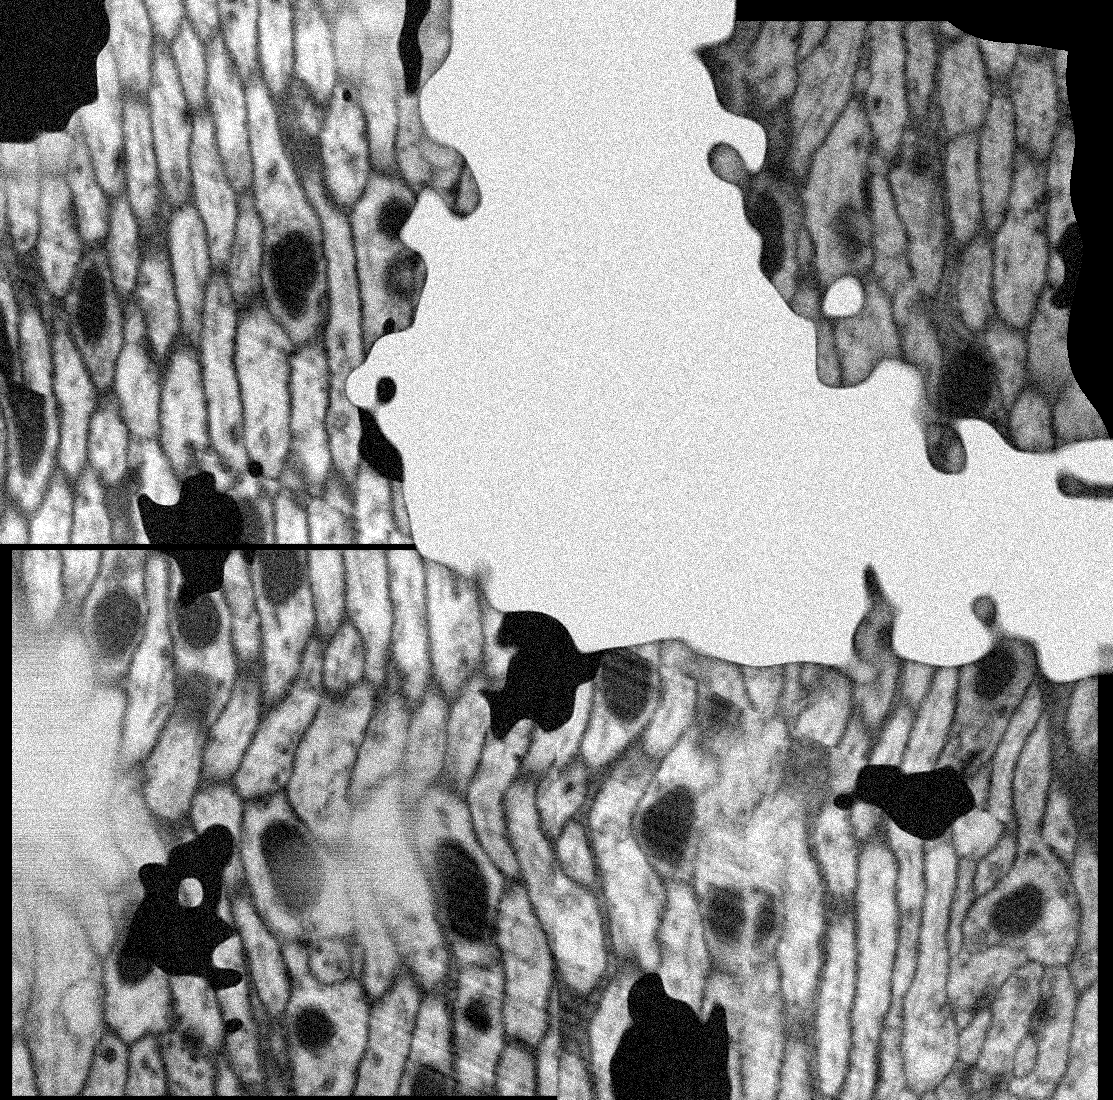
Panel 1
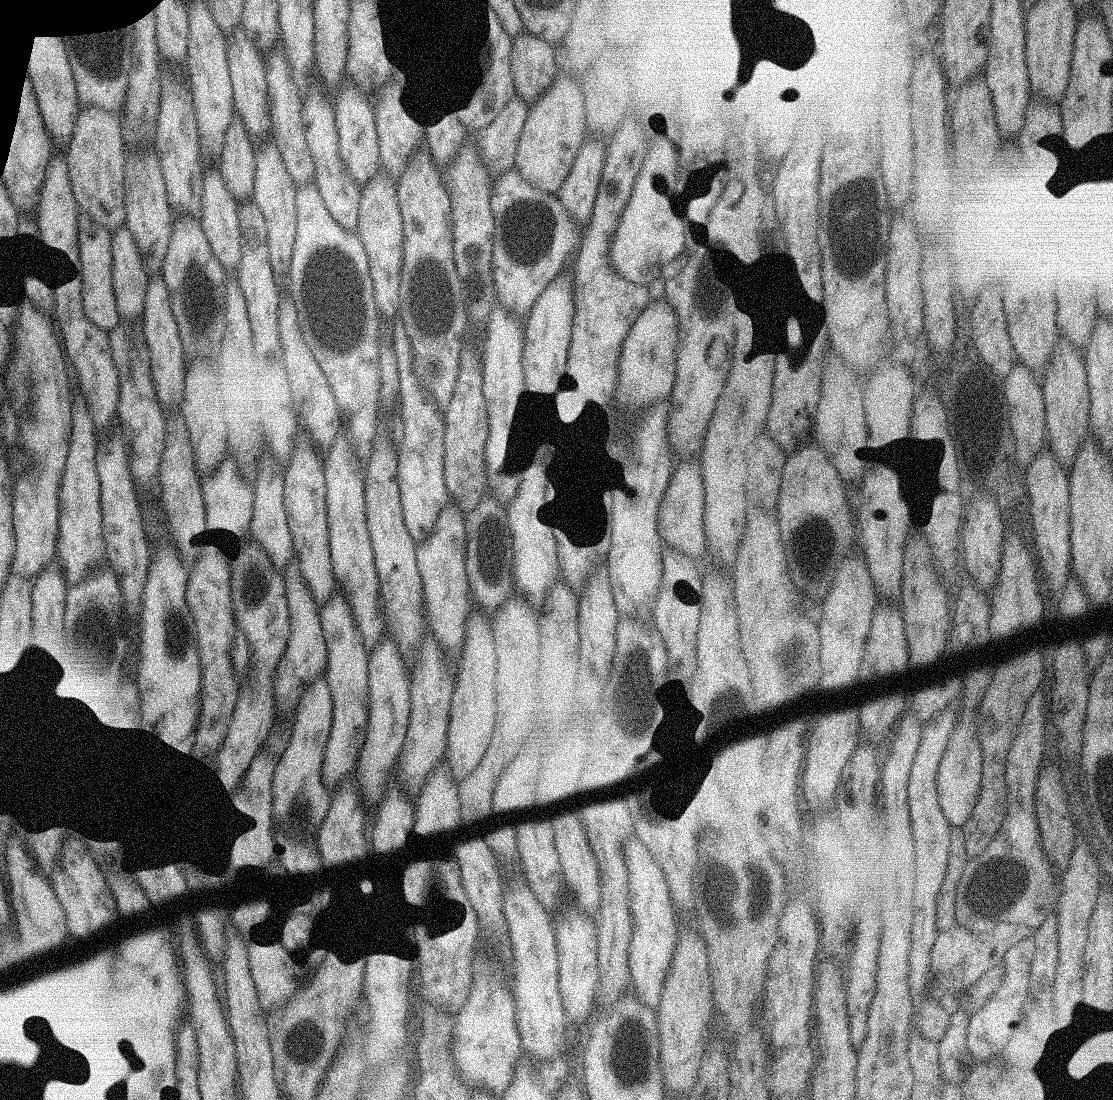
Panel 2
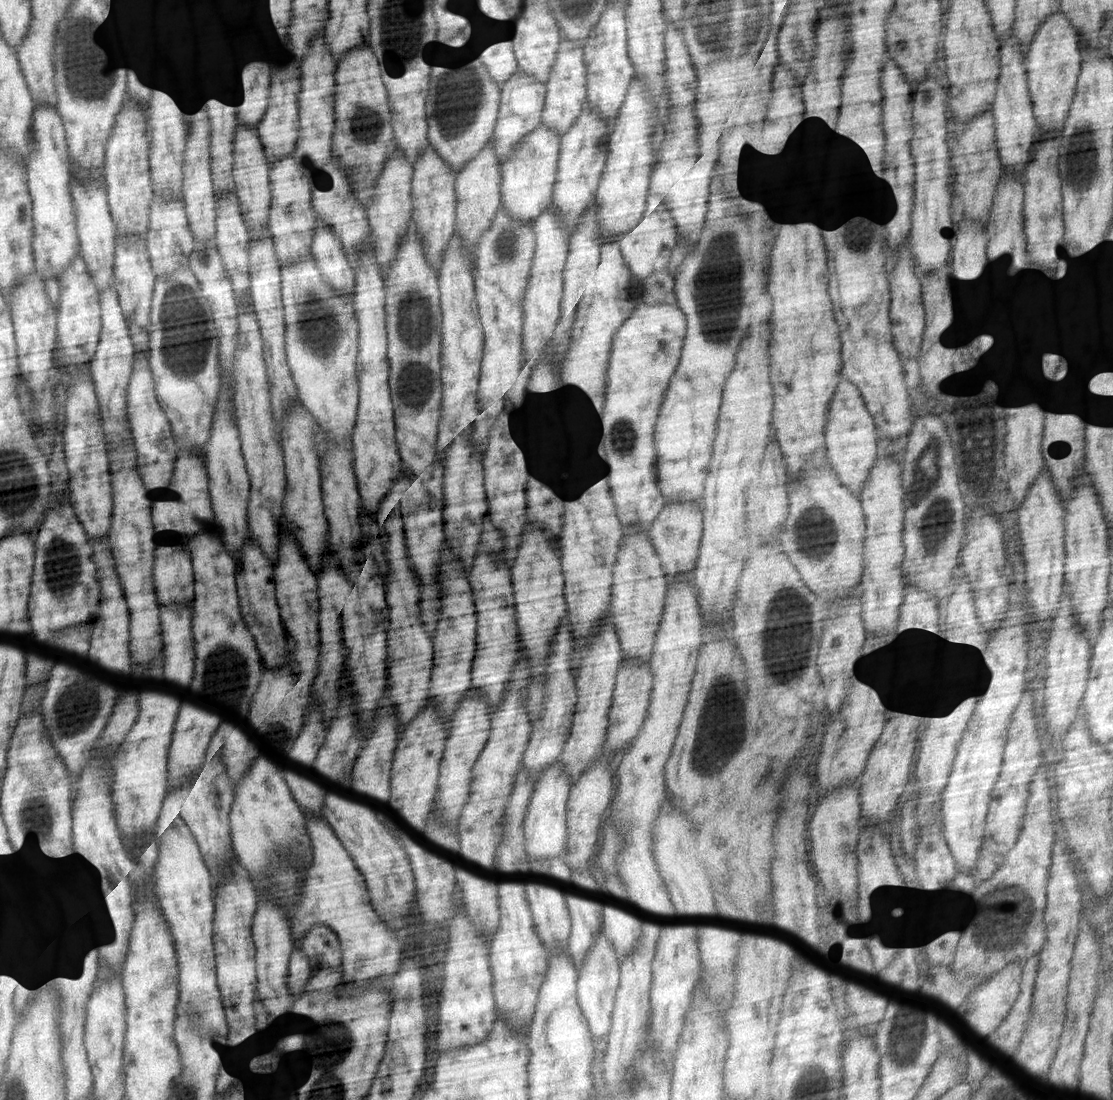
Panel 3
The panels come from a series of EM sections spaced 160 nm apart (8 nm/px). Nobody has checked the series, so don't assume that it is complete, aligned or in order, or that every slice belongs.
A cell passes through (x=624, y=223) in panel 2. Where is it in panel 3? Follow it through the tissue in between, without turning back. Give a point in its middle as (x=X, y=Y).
(x=647, y=237)

